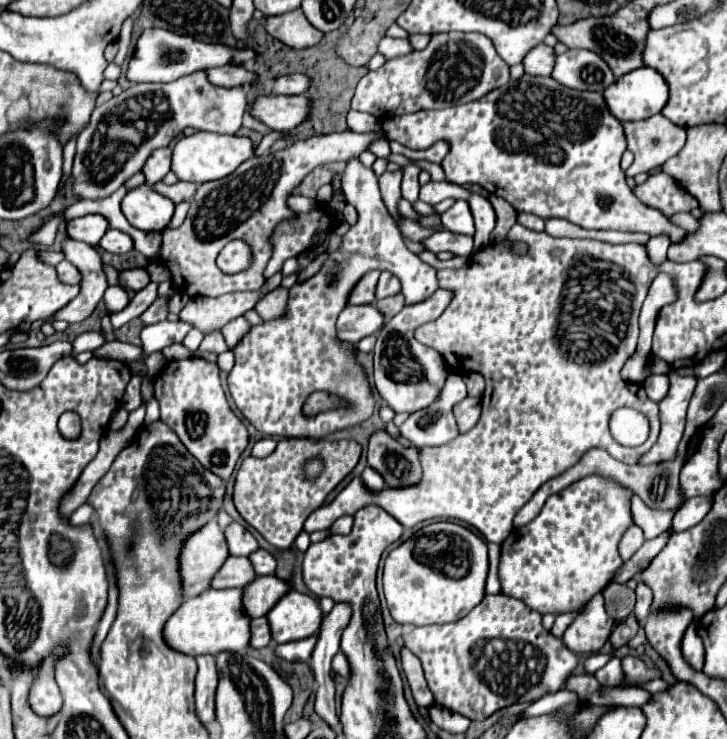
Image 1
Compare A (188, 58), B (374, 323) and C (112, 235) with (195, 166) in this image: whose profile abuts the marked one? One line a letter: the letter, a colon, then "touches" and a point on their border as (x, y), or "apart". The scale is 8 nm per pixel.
A: apart
B: apart
C: apart

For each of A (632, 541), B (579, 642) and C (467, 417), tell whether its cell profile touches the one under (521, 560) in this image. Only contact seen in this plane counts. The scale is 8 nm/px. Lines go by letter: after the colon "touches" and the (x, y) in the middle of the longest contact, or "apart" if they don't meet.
A: touches (620, 541)
B: touches (590, 599)
C: apart

